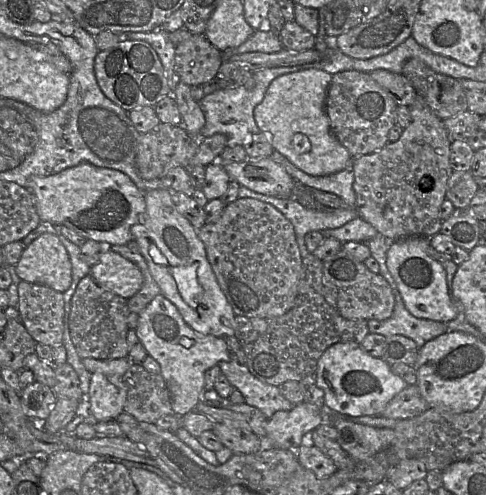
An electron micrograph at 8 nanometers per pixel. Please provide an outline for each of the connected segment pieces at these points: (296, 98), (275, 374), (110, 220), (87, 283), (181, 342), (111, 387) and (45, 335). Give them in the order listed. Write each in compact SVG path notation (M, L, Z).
M313 68L281 75L270 83L264 99L254 109L255 121L273 148L300 170L313 176L335 174L353 162L349 151L331 132L325 111L332 76Z
M309 254L302 263L303 279L299 293L288 312L273 318L235 318L235 336L244 350L247 368L262 382L277 387L286 381L300 382L306 376L315 374L318 360L331 345L349 341L361 345L369 334L367 320L345 319L326 302L322 295L324 262Z
M89 163L64 169L50 176L32 176L27 188L37 213L47 225L65 226L98 243L123 245L134 241L130 228L146 211L146 193L123 172Z
M91 275L83 277L71 299L69 330L79 356L84 358L121 359L129 355L127 335L130 330L128 300L100 287Z
M162 294L138 314L135 333L149 356L161 367L161 375L169 389L171 405L176 415L184 416L196 410L205 390L205 372L222 361L232 361L226 339L204 335L193 330L182 318L177 307Z
M103 373L91 374L89 393L85 399L93 422L115 421L124 412L124 405L127 399L127 389L122 376Z
M23 280L17 288L19 320L36 343L53 348L62 344L65 314L63 293Z

